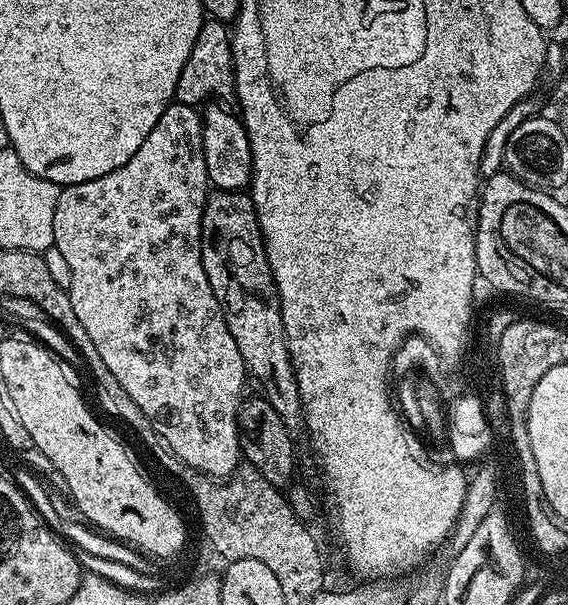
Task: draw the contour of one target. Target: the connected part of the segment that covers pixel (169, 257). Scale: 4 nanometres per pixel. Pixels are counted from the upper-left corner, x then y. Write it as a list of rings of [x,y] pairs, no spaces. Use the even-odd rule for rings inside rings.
[[[174,101],[165,108],[161,120],[145,136],[141,148],[121,164],[113,172],[105,176],[97,176],[97,180],[89,180],[81,184],[62,187],[57,200],[57,212],[53,216],[53,247],[54,253],[63,257],[65,265],[71,269],[71,286],[66,287],[71,297],[73,312],[89,338],[97,347],[101,360],[117,380],[119,390],[131,397],[130,405],[134,409],[145,412],[151,419],[160,438],[167,444],[167,449],[174,452],[186,466],[199,470],[202,474],[210,474],[216,480],[231,477],[241,465],[239,448],[239,407],[243,394],[243,381],[248,381],[247,365],[241,360],[241,352],[237,352],[237,340],[233,340],[233,332],[227,327],[227,317],[223,315],[223,305],[213,296],[213,288],[209,284],[209,276],[205,276],[205,268],[201,260],[201,220],[205,212],[205,204],[209,193],[207,169],[205,168],[205,152],[203,151],[203,120],[200,111],[193,106],[186,106]]]

